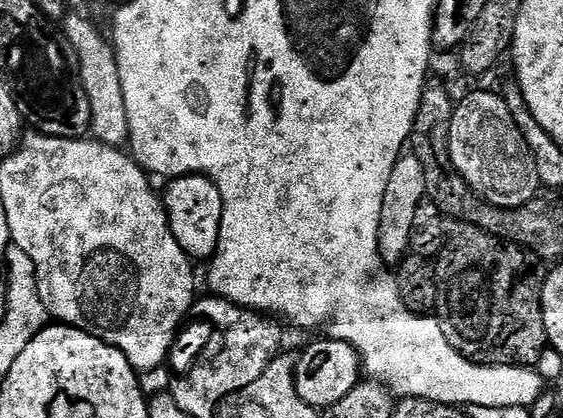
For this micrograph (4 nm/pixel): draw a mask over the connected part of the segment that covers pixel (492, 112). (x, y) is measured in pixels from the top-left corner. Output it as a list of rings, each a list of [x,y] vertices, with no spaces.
[[[473,91],[454,106],[449,122],[449,152],[469,188],[497,207],[518,207],[542,190],[535,157],[500,94]]]

